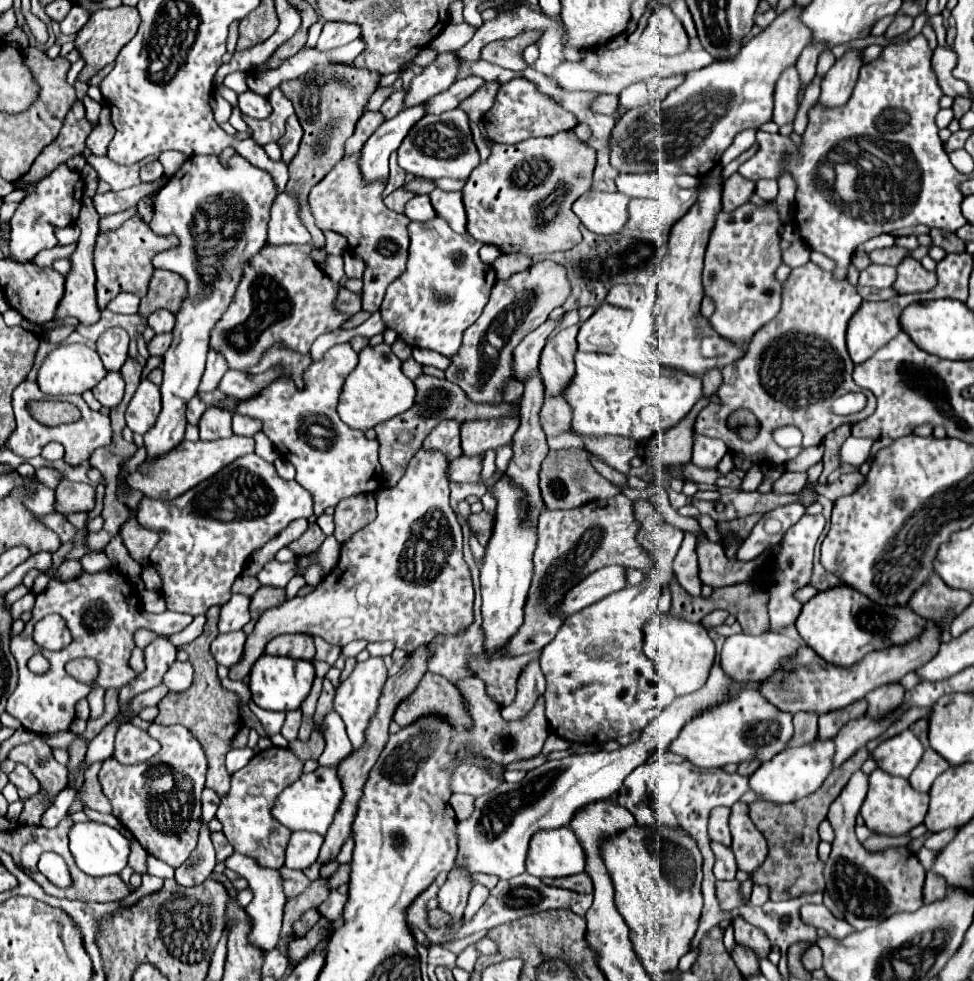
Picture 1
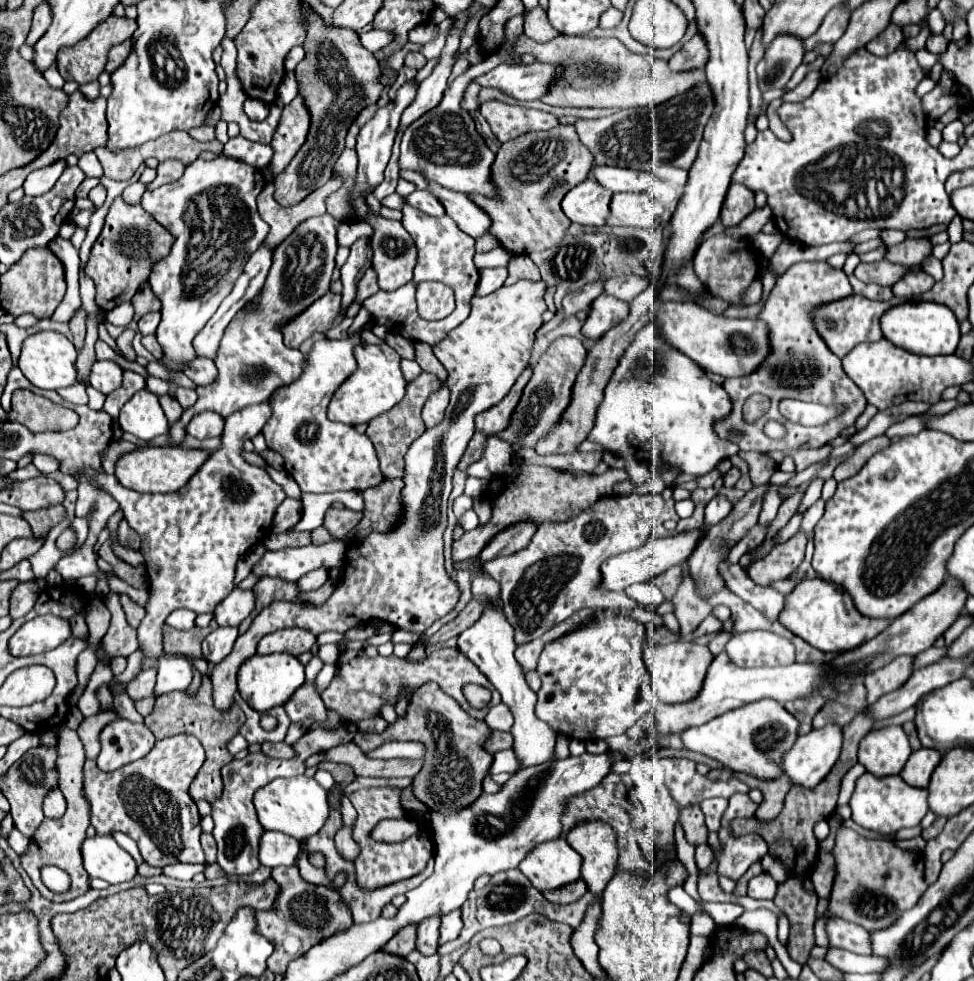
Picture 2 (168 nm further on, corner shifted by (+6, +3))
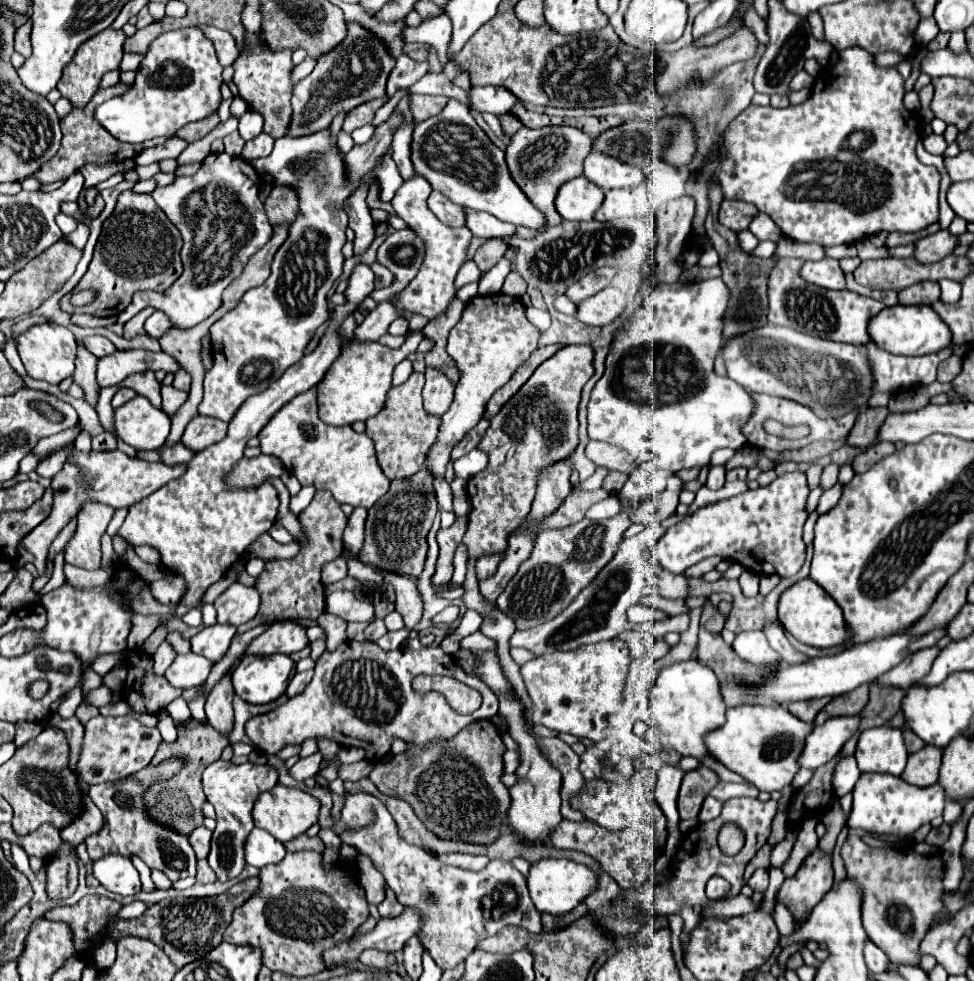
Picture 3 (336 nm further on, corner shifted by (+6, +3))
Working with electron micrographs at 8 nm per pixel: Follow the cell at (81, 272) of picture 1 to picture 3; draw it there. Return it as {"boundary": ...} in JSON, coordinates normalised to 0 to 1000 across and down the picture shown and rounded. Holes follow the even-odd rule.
{"boundary":[[[82,352],[82,360],[78,364],[78,378],[76,378],[76,388],[86,397],[86,407],[90,409],[92,415],[99,415],[103,392],[99,390],[99,368],[94,360],[90,360]]]}

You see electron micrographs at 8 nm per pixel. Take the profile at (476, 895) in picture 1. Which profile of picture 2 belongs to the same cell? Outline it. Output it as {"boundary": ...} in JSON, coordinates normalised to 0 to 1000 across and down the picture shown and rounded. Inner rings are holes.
{"boundary":[[[472,927],[462,929],[460,933],[454,935],[454,951],[452,951],[452,963],[458,959],[464,959],[472,953],[474,949],[474,935],[472,935]]]}

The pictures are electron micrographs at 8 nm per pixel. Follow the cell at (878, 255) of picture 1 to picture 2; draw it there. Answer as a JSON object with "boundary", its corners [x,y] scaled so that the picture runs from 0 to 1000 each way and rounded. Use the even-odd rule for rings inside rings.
{"boundary":[[[930,244],[922,250],[910,252],[910,266],[928,270],[928,272],[943,272],[945,266],[957,258],[957,250],[953,244]]]}

